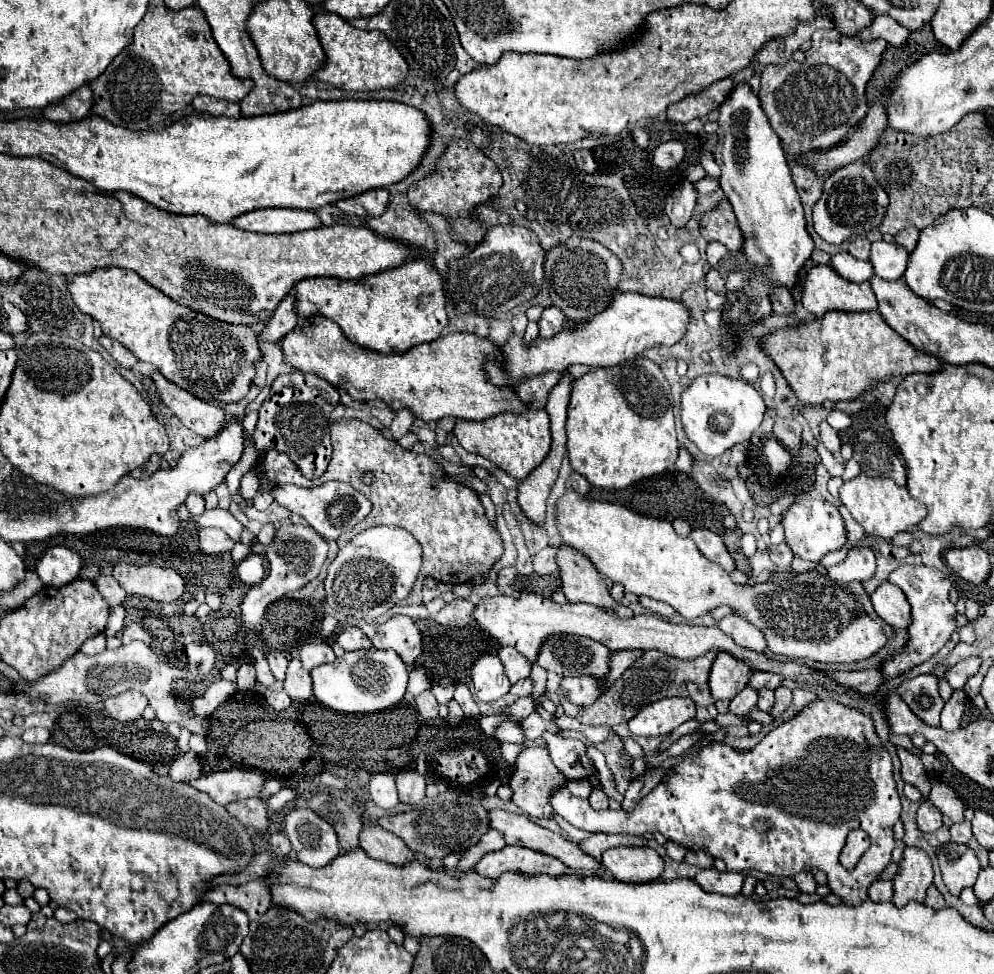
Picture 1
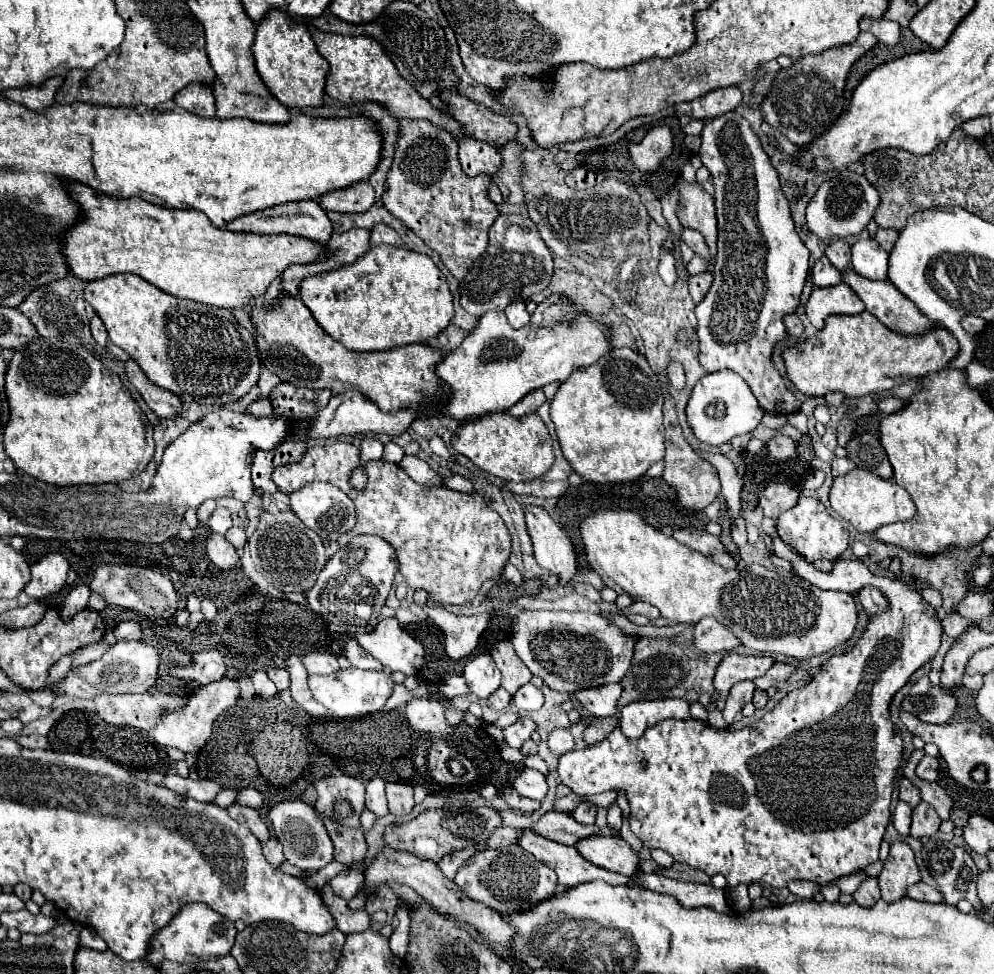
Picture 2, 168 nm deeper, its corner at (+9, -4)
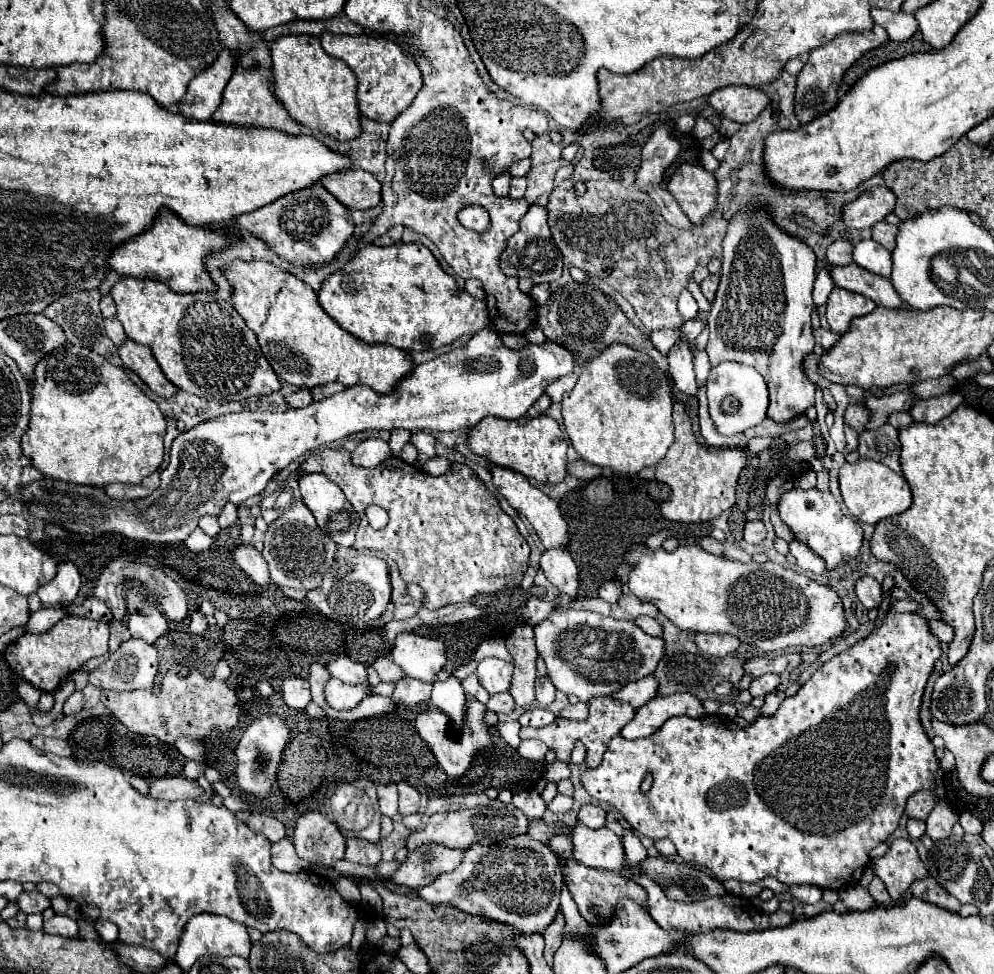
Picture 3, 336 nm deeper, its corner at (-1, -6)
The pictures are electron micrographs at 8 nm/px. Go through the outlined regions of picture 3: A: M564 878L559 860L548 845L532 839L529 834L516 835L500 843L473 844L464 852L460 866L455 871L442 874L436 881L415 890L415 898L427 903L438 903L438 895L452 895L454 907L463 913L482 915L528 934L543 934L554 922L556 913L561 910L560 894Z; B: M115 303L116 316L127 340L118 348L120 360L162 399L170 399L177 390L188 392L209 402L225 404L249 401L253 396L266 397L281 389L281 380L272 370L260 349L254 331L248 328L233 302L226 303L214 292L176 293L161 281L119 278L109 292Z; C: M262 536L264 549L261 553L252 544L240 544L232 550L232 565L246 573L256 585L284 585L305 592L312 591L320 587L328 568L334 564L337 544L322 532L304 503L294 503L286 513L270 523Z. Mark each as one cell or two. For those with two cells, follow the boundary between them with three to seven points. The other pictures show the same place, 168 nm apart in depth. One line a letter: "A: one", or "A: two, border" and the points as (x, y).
A: one
B: two, border (127, 339), (129, 338), (143, 344), (155, 358), (164, 376), (177, 389)
C: two, border (261, 553), (267, 564), (268, 578), (271, 583)

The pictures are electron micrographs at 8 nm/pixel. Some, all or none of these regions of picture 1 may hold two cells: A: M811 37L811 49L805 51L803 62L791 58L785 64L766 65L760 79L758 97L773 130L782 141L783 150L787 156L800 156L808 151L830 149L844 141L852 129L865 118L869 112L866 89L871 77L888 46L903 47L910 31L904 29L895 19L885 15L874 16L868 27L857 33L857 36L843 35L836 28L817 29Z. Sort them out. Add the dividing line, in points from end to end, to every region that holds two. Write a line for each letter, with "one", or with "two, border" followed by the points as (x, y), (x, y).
A: two, border (856, 36), (864, 41), (882, 38), (888, 45)

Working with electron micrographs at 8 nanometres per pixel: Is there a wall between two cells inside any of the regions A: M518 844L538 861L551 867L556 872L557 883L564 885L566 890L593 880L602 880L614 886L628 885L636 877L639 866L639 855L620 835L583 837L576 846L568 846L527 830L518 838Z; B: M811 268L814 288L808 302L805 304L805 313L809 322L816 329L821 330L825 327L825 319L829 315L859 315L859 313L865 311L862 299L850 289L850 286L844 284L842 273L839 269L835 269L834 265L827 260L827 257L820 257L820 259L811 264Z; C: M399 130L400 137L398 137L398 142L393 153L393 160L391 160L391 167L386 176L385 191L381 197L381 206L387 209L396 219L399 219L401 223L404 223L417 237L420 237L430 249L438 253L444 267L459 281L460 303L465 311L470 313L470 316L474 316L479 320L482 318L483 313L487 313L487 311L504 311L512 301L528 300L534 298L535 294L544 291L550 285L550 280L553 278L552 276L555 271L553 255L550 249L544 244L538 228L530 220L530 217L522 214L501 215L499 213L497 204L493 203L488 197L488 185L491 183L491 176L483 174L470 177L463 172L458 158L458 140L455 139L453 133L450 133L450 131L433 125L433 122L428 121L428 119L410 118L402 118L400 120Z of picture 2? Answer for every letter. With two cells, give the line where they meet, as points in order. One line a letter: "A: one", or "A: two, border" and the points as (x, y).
A: two, border (575, 846), (585, 858), (594, 864), (614, 872), (619, 872), (632, 879)
B: two, border (843, 282), (831, 286), (816, 286), (814, 288)
C: two, border (500, 214), (488, 227), (487, 247), (468, 269), (461, 282)

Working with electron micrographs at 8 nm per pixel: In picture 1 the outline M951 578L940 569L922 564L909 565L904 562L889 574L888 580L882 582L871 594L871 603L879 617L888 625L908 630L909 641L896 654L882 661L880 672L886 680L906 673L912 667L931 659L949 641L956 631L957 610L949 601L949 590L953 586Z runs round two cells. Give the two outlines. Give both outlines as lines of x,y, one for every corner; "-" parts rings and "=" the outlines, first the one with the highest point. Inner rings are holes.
904,562
889,574
888,581
896,587
900,587
911,607
911,625
908,627
909,641
906,646
896,654
882,661
880,672
885,675
886,680
906,673
912,667
931,659
949,641
956,631
957,610
955,605
949,601
949,590
953,586
951,578
940,569
928,567
922,564
909,565
=
889,581
882,582
871,596
871,603
879,617
888,625
908,630
911,625
911,607
900,587

